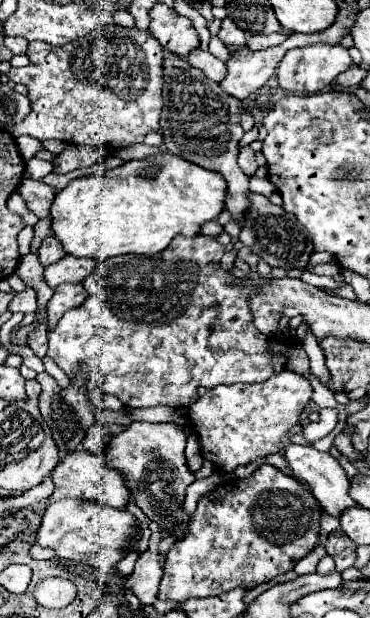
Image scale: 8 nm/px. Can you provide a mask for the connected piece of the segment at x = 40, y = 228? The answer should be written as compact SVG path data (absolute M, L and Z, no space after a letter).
M43 218L43 220L39 220L39 222L35 224L35 238L33 238L33 242L31 242L31 252L37 252L39 242L41 242L47 234L51 234L51 220L49 220L49 218Z

